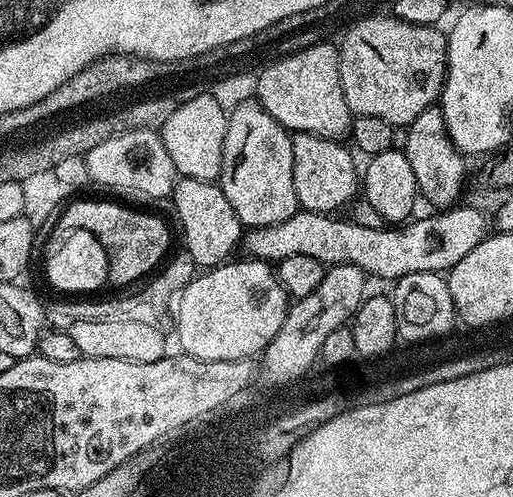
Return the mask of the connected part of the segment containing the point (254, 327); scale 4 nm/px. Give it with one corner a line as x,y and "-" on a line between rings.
242,259
243,261
228,260
222,265
216,265
208,268
206,271
200,272
194,281
191,281
177,297
177,305
179,303
179,341
183,344
182,352
199,360
241,360
243,358
254,358
254,353
262,354
267,345
277,335
277,331
281,329
281,325
285,321
286,313
289,306
289,298
287,292
283,290
283,285
279,281
278,272
268,262
258,259

